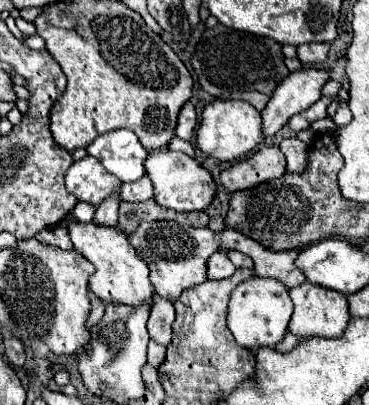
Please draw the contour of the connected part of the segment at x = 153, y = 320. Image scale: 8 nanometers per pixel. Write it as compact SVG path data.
M156 296L156 306L150 310L148 318L148 334L150 340L168 346L172 340L172 322L176 318L174 304Z

